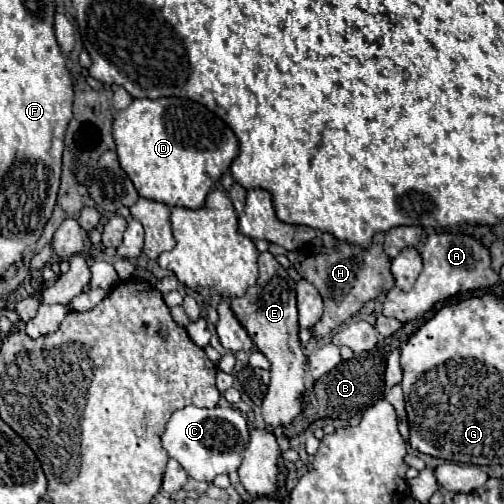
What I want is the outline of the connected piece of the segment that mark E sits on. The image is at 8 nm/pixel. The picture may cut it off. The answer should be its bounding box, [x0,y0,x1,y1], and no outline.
[232,252,306,432]

